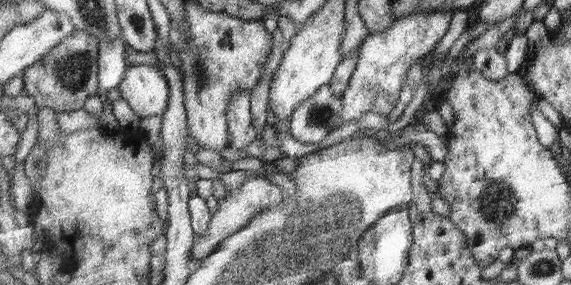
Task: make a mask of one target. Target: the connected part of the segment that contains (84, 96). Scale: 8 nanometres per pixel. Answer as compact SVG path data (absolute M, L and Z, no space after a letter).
M77 30L24 72L25 92L36 99L39 108L50 107L57 112L84 109L90 95L100 94L98 71L99 39Z

